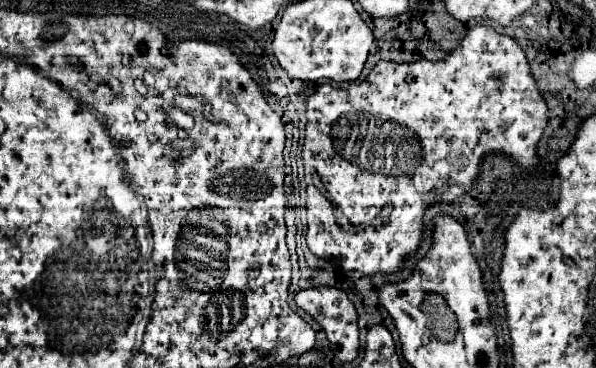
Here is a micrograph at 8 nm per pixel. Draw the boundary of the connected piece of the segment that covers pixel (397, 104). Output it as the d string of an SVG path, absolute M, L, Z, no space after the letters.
M475 25L467 31L465 39L453 53L443 61L427 61L419 59L415 63L391 63L391 61L379 61L369 77L365 81L355 81L353 85L345 87L331 87L321 85L309 99L307 99L307 129L305 129L305 143L303 143L303 165L305 165L305 181L307 183L307 245L313 255L321 259L336 261L344 271L357 269L365 275L375 273L393 273L401 267L403 259L413 253L419 247L421 241L421 225L423 225L423 213L425 207L431 203L443 203L443 201L455 201L463 193L467 193L477 177L481 157L489 151L503 151L511 155L519 165L523 167L537 167L537 143L543 135L543 129L547 125L549 113L543 97L539 95L539 89L535 85L535 79L529 71L527 59L523 49L513 37L501 35L491 27Z

